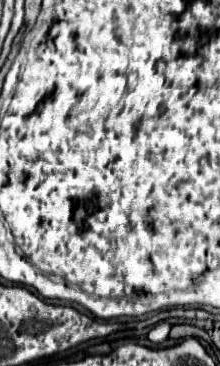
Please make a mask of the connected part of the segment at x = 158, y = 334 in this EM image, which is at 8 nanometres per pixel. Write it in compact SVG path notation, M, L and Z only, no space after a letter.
M159 322L159 324L155 324L155 326L149 330L149 340L155 342L155 344L161 344L163 340L167 340L169 328L171 328L169 322Z

